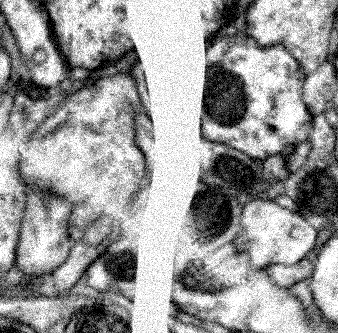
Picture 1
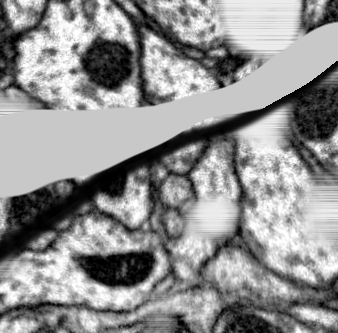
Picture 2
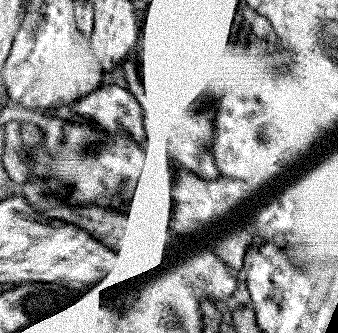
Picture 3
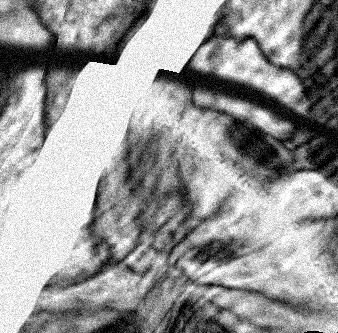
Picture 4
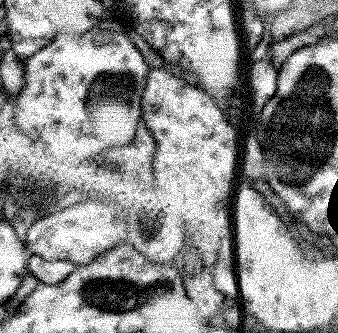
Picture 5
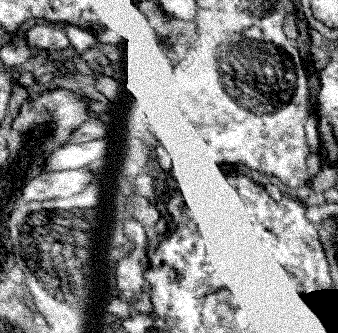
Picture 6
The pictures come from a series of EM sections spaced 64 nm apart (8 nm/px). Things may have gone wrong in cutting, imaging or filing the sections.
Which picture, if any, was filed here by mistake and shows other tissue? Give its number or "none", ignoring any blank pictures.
6

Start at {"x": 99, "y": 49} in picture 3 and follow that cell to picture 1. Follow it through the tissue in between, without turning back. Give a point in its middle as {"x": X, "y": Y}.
{"x": 272, "y": 234}

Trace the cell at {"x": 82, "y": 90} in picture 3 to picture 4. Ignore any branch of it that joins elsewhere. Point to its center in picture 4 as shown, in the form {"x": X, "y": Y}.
{"x": 238, "y": 245}

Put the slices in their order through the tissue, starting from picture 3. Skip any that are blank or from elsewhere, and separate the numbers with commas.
3, 4, 2, 5, 1

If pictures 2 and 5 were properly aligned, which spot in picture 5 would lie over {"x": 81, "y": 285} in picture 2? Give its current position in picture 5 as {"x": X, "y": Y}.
{"x": 92, "y": 317}

